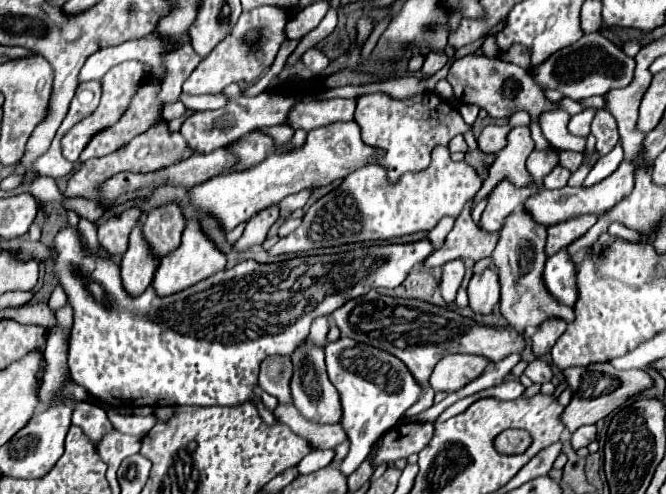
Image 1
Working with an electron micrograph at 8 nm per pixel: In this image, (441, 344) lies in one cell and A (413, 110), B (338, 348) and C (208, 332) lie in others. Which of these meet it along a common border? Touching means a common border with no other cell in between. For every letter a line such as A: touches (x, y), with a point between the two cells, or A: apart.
A: apart
B: touches (389, 353)
C: touches (350, 299)

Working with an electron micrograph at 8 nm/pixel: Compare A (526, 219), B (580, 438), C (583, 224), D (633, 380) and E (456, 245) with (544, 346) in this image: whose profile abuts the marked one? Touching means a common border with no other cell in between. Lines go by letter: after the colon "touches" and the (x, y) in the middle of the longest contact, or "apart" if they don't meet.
A: touches (548, 318)
B: apart
C: apart
D: apart
E: apart

